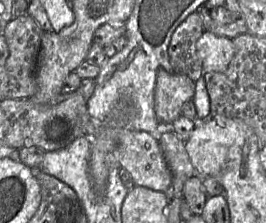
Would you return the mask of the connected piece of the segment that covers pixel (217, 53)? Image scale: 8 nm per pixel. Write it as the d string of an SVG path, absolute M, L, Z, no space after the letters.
M204 31L196 43L203 74L226 71L234 57L234 48L233 38L221 37Z

